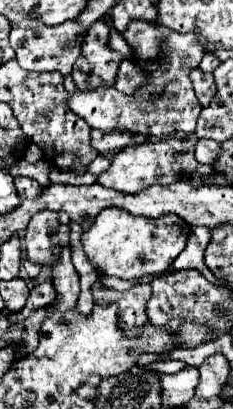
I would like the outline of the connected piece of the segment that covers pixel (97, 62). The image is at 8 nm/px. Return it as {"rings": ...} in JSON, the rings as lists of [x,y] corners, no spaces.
{"rings":[[[99,18],[89,28],[89,34],[81,44],[81,56],[77,58],[71,74],[77,88],[97,90],[113,86],[123,58],[121,54],[113,54],[105,42],[109,42],[109,22],[105,22],[105,18]]]}

